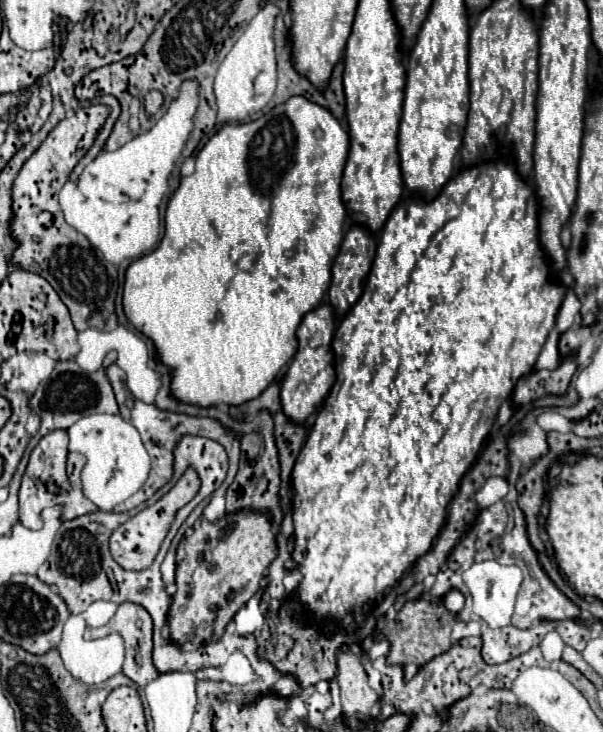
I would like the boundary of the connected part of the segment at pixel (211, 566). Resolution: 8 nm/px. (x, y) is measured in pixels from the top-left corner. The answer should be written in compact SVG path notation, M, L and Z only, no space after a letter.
M239 511L219 523L199 521L185 535L185 559L177 565L177 591L169 607L171 641L185 645L193 637L213 639L213 625L227 625L233 615L259 591L267 567L277 555L275 533L265 513Z

